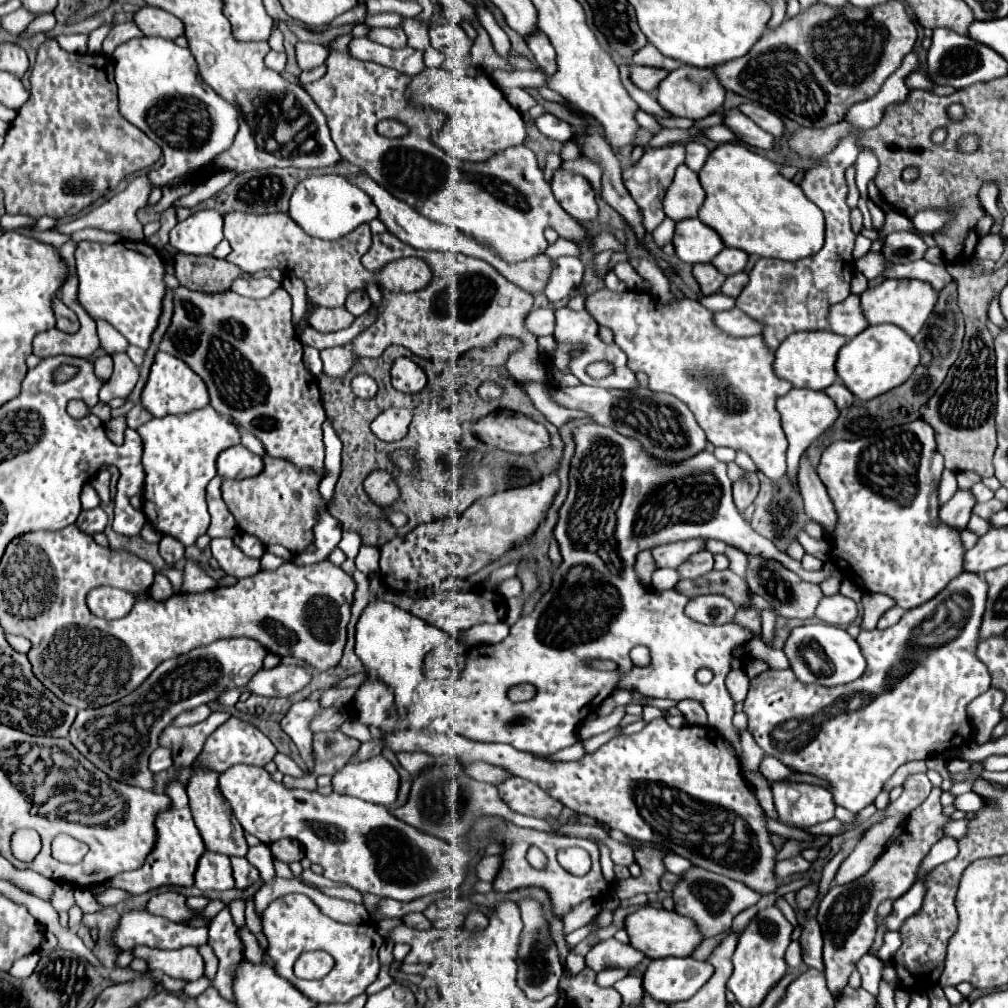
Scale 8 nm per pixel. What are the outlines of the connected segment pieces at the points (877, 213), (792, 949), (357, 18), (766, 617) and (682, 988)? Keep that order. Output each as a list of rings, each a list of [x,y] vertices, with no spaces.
[[[868,199],[867,206],[872,217],[873,225],[876,228],[881,228],[885,222],[885,212],[871,199]]]
[[[798,940],[790,942],[790,946],[786,950],[786,962],[788,962],[788,968],[800,968],[802,966],[802,948],[800,948]]]
[[[357,4],[352,10],[341,14],[336,17],[330,24],[329,28],[350,24],[350,23],[363,23],[366,18],[366,5],[365,4]]]
[[[762,610],[762,640],[764,640],[766,644],[772,642],[774,618],[776,618],[776,612],[772,612],[772,610]]]
[[[664,958],[652,960],[644,972],[644,992],[664,1004],[684,1002],[692,998],[712,976],[712,966],[708,962],[698,962],[692,958]]]

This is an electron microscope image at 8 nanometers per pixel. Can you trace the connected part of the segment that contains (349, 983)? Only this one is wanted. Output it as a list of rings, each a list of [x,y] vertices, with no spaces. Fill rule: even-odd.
[[[282,896],[270,902],[270,906],[264,910],[262,916],[264,934],[268,938],[268,956],[274,960],[274,970],[278,976],[286,978],[290,984],[294,984],[302,994],[316,1002],[324,1004],[336,1004],[336,1002],[348,1002],[350,998],[362,994],[380,972],[378,962],[378,948],[380,948],[380,936],[376,934],[376,928],[370,924],[354,926],[354,924],[340,924],[326,914],[320,912],[320,908],[308,898],[308,896]],[[310,950],[326,950],[334,958],[334,968],[328,976],[320,980],[300,980],[294,976],[292,966],[298,960],[302,952]]]

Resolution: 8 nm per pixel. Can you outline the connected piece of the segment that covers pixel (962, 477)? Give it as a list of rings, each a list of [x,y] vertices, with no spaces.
[[[972,471],[960,472],[957,474],[956,479],[958,488],[963,490],[970,489],[973,484],[981,481],[981,477]]]

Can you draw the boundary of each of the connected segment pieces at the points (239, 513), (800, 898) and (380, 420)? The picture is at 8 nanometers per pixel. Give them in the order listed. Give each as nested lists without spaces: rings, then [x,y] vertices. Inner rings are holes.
[[[266,454],[262,474],[244,480],[224,480],[222,496],[242,532],[256,536],[264,546],[280,544],[292,554],[300,554],[314,542],[318,512],[326,506],[318,492],[320,480],[320,474],[310,468],[300,470],[292,462],[284,462],[284,458]]]
[[[810,884],[810,886],[800,888],[800,890],[796,892],[796,896],[794,896],[798,910],[802,910],[802,912],[804,912],[804,910],[808,910],[808,908],[810,908],[810,904],[814,902],[816,894],[818,894],[818,886],[816,886],[816,884]]]
[[[388,408],[386,412],[382,412],[370,424],[370,428],[380,440],[396,442],[396,440],[402,440],[406,436],[410,420],[412,420],[410,410],[406,410],[406,408]]]

